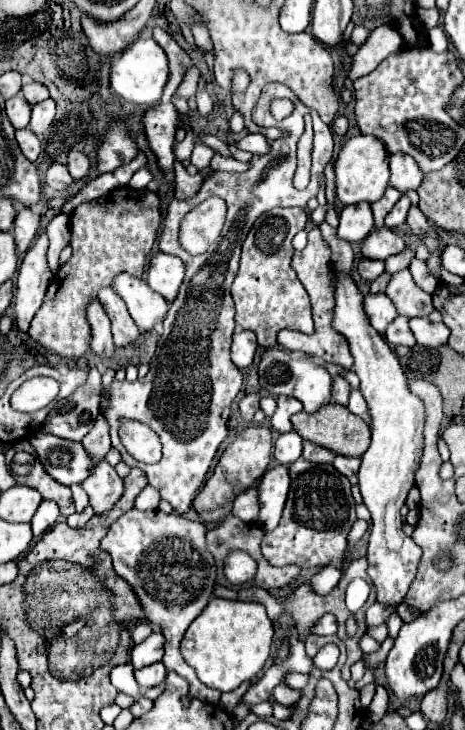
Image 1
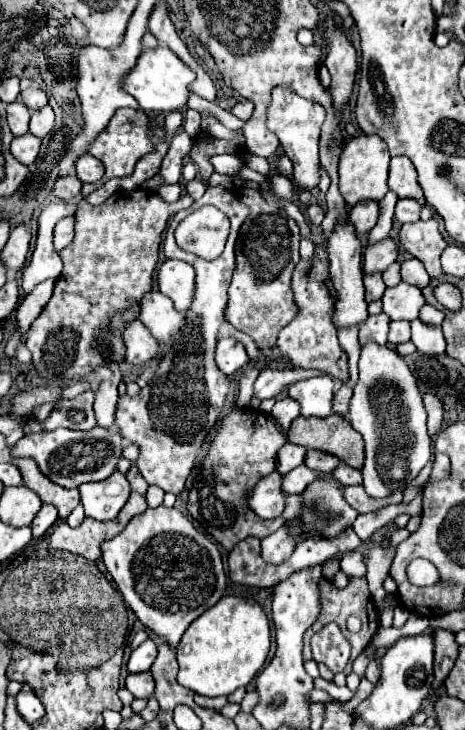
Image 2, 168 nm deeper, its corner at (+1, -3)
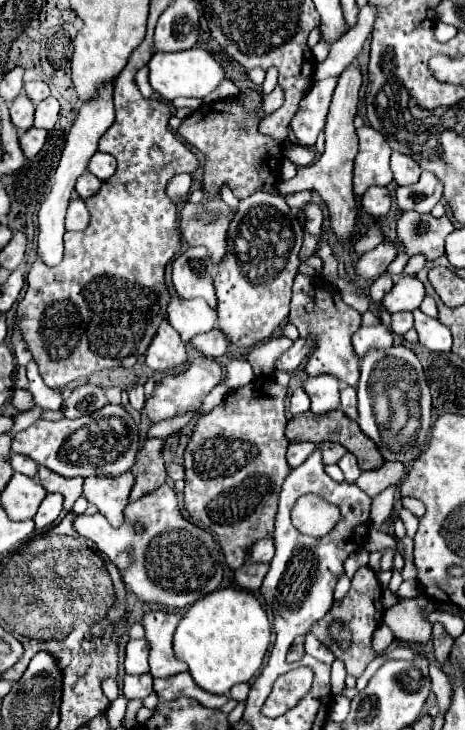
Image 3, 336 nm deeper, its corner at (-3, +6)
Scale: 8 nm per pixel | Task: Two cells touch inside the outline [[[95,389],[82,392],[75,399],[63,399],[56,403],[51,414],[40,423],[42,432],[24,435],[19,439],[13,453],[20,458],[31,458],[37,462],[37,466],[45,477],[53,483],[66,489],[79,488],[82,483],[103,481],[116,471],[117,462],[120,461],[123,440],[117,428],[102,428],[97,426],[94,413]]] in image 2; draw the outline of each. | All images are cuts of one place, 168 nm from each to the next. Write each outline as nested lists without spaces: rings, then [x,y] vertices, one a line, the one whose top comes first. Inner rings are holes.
[[[95,389],[82,392],[75,399],[63,399],[56,403],[51,414],[40,423],[42,431],[57,428],[72,431],[89,431],[97,426],[94,413]]]
[[[94,427],[89,431],[72,431],[71,429],[57,428],[53,431],[42,431],[35,434],[24,435],[19,439],[13,453],[20,458],[31,458],[37,462],[37,466],[45,477],[53,483],[66,489],[79,488],[82,483],[103,481],[116,471],[117,462],[120,461],[123,440],[117,428]]]

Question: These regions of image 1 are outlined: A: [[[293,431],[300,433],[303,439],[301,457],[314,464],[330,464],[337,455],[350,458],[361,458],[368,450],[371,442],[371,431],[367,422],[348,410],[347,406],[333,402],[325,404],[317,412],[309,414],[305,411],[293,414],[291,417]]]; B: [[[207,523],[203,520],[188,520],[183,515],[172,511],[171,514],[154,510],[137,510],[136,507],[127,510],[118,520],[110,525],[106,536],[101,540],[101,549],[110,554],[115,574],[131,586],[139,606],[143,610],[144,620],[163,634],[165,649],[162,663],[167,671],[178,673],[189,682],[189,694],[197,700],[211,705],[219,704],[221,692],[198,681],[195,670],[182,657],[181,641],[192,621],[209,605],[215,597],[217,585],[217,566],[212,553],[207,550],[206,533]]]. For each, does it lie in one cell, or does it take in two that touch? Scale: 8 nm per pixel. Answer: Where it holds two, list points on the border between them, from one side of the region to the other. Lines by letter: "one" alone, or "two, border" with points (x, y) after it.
A: two, border (303, 441), (308, 440), (327, 447), (336, 455)
B: one

